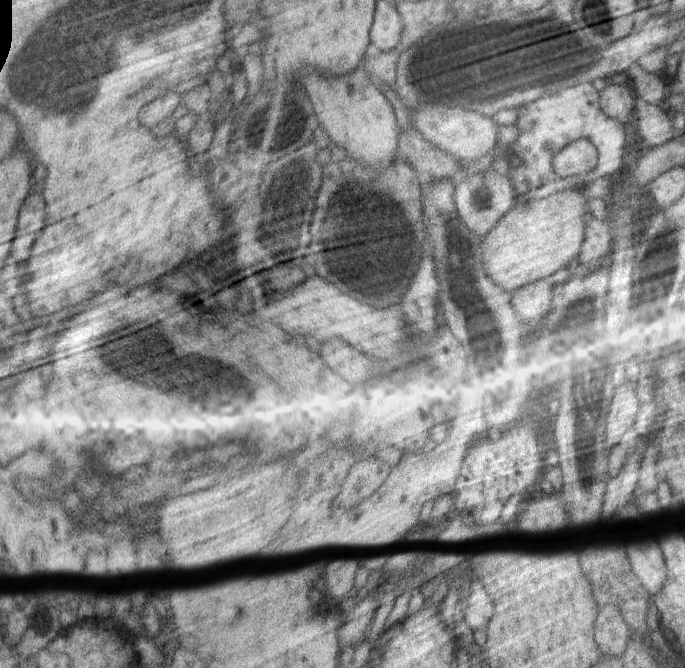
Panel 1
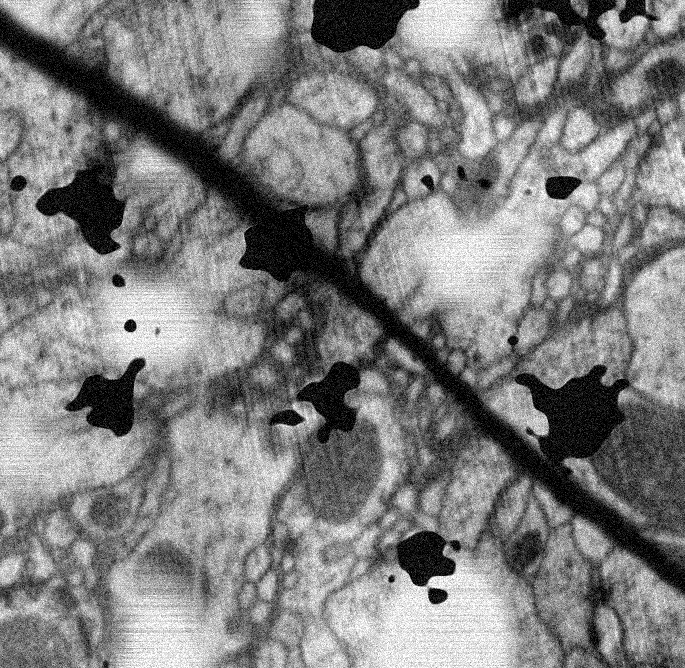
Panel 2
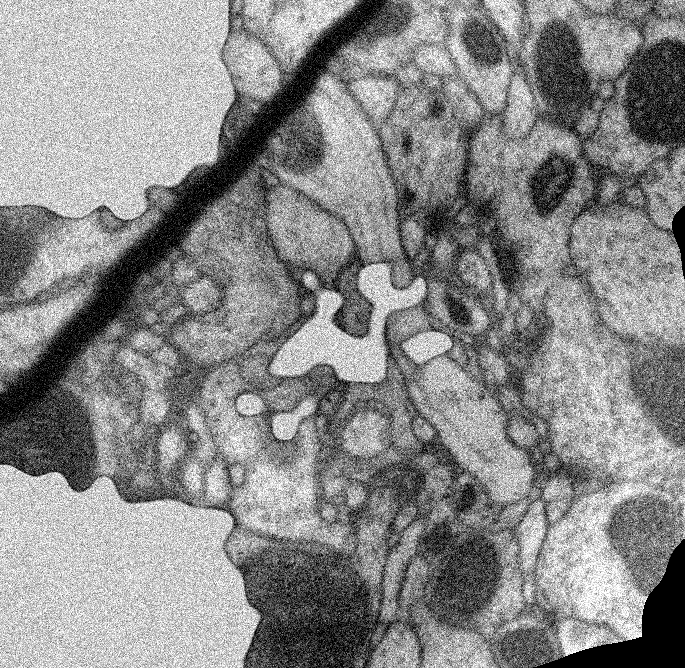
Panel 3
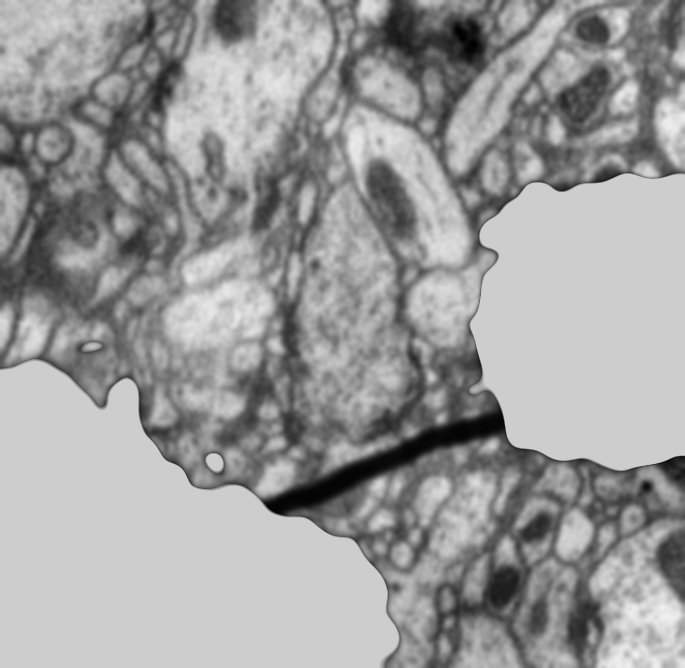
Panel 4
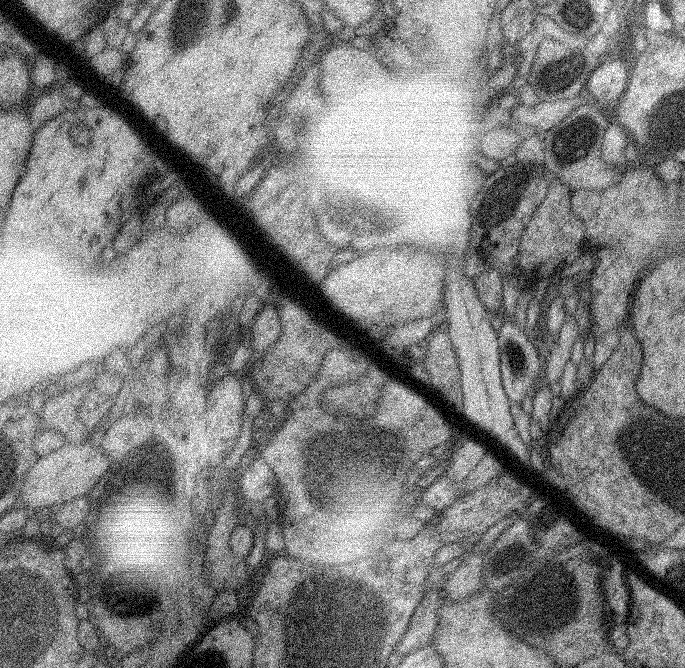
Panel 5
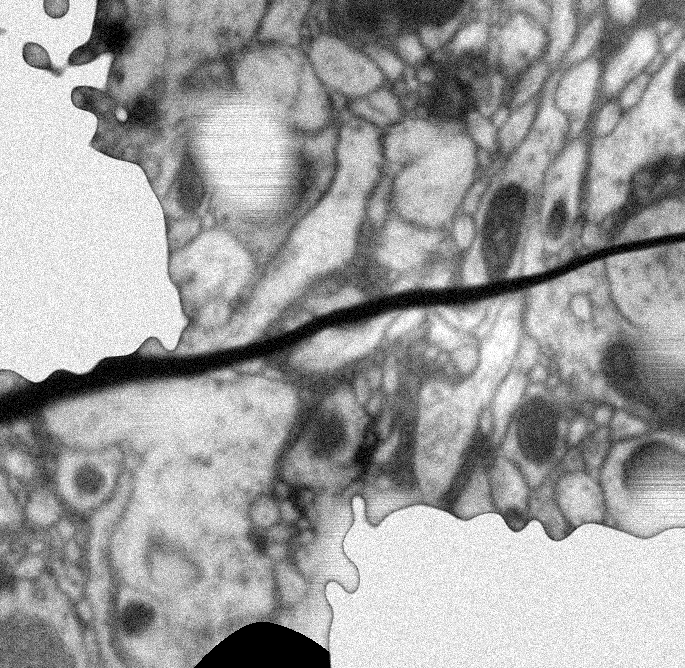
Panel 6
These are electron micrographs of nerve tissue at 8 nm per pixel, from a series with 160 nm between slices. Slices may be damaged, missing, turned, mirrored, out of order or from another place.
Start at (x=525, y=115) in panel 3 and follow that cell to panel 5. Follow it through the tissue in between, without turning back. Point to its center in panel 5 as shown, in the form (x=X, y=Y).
(x=616, y=138)

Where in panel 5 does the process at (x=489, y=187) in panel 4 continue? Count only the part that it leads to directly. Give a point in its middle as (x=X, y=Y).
(x=502, y=143)

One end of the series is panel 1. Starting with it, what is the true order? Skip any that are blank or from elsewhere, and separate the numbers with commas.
1, 6, 2, 4, 5, 3

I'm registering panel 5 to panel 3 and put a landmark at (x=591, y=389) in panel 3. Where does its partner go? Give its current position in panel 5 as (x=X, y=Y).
(x=620, y=463)

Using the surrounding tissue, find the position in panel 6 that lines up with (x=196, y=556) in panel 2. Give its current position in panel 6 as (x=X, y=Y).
(x=197, y=516)

